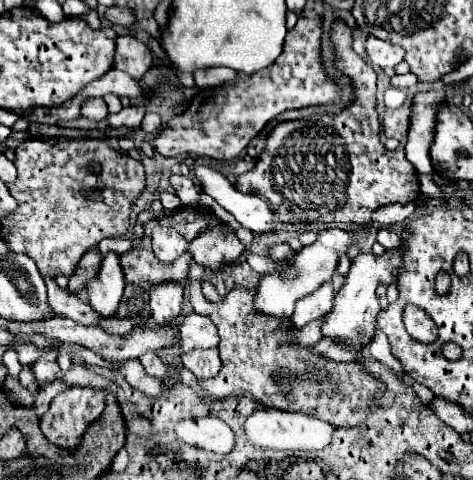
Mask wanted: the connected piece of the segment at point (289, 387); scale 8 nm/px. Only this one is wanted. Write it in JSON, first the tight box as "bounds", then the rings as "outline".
{"bounds":[188,280,384,428],"outline":[[[192,280],[188,286],[194,312],[210,316],[220,334],[218,350],[222,370],[216,378],[202,382],[212,398],[226,398],[236,390],[244,390],[268,408],[302,412],[344,428],[358,426],[370,414],[374,388],[382,392],[384,384],[376,376],[370,376],[360,362],[336,362],[316,354],[312,346],[302,346],[296,340],[290,340],[290,332],[298,330],[292,320],[270,320],[270,316],[258,316],[254,312],[256,290],[234,288],[214,304],[200,292],[200,282]]]}

